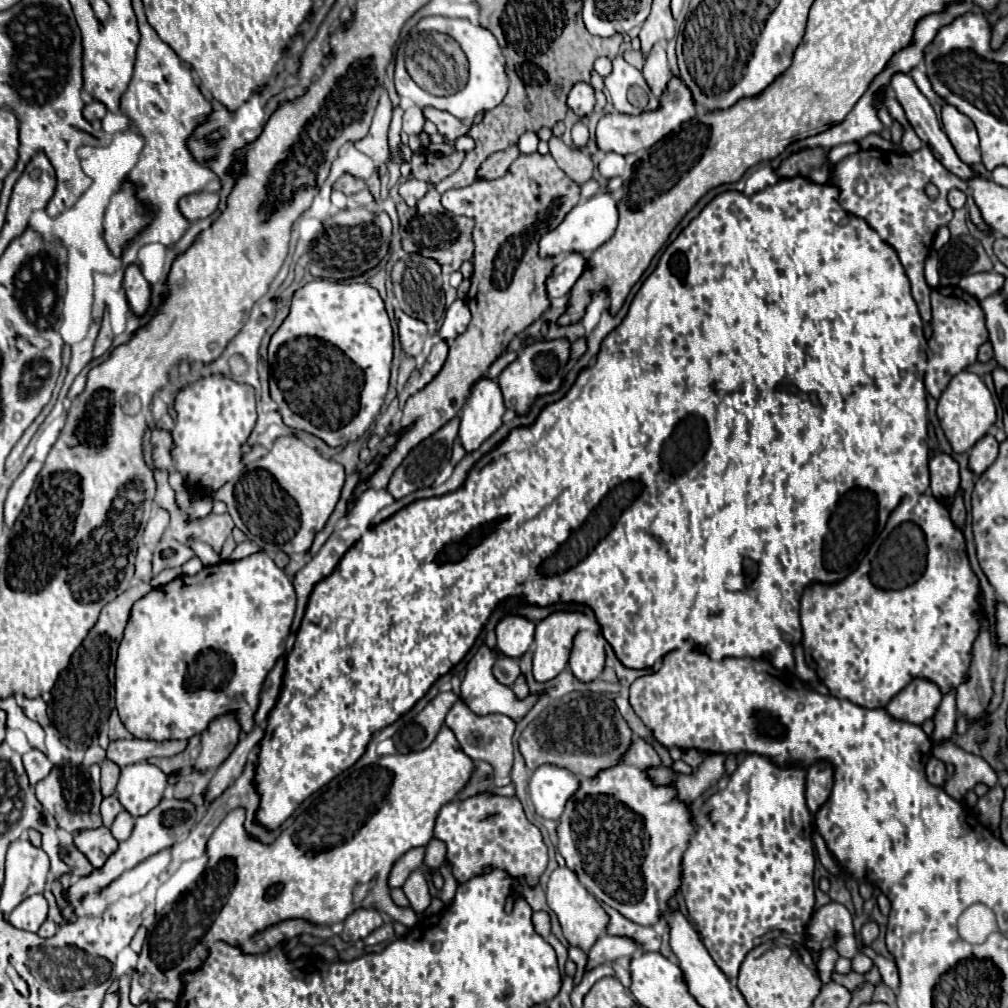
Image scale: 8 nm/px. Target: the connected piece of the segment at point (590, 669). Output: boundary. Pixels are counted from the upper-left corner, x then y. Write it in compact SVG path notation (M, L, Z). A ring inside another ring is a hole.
M579 632L573 640L569 670L579 682L593 682L603 672L605 640L601 634Z

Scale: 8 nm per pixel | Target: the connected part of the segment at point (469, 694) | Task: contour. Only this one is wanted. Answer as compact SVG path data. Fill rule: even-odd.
M481 646L477 650L477 654L471 658L471 662L467 664L467 672L465 672L465 678L461 682L461 700L469 706L471 712L475 712L477 716L487 716L487 714L507 714L511 716L515 722L519 722L527 710L533 706L535 702L535 696L527 696L525 700L517 700L513 690L499 684L493 674L491 674L491 668L493 668L493 662L495 662L495 652L491 652L487 646Z

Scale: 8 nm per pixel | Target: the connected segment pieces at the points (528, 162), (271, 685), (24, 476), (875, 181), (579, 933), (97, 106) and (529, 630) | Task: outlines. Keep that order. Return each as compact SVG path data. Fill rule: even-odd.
M533 152L527 156L521 154L503 178L477 180L471 186L447 190L441 196L445 210L475 220L475 272L471 276L471 288L465 300L473 318L467 330L449 342L449 356L441 372L423 390L407 400L399 422L399 440L383 462L379 462L377 470L367 480L357 484L353 496L347 500L347 510L355 506L365 490L387 488L403 458L419 442L429 438L459 414L459 408L463 408L463 400L467 398L467 388L471 388L471 384L475 384L475 380L489 370L491 362L497 360L503 348L507 348L519 332L531 326L551 306L545 282L553 272L553 258L539 256L539 238L563 222L563 218L577 206L579 194L581 186L557 168L551 154L541 156Z
M279 658L275 668L267 674L267 680L263 684L263 692L261 692L261 702L259 702L259 712L255 714L255 724L265 724L271 708L275 706L281 686L283 686L283 672L285 672L285 658Z
M31 460L25 466L25 470L19 474L19 478L13 482L13 486L7 494L7 500L5 500L5 524L7 524L7 528L11 528L17 520L17 516L21 514L21 510L27 502L27 496L33 490L33 484L35 484L39 470L41 470L41 462Z
M923 144L913 154L899 154L899 152L883 152L877 148L859 150L837 162L831 168L829 184L839 188L839 206L843 212L863 218L883 242L887 242L899 256L909 280L911 280L911 294L919 306L923 322L931 322L931 306L929 306L929 292L931 288L923 276L923 264L931 250L933 238L939 226L945 226L953 210L947 204L947 192L951 188L965 188L963 180L951 174L931 150ZM933 182L939 188L939 198L931 200L925 194L925 184Z
M557 868L549 882L547 882L547 906L557 914L563 936L567 938L567 942L571 946L579 946L585 952L591 950L591 946L595 944L597 936L605 930L609 916L605 914L605 910L599 906L599 902L595 900L593 894L589 894L581 882L577 880L577 874L569 868Z
M93 100L91 104L87 104L87 106L83 108L83 116L85 116L89 122L101 120L105 114L107 114L107 108L105 108L99 100Z
M505 616L497 628L497 648L507 658L521 658L533 644L535 624L521 616Z

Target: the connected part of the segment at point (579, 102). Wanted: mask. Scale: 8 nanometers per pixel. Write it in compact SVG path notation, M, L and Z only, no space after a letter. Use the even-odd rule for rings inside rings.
M575 84L575 88L569 92L567 104L569 104L569 108L571 108L579 118L591 114L591 112L593 112L593 104L595 104L593 88L591 88L589 84Z

